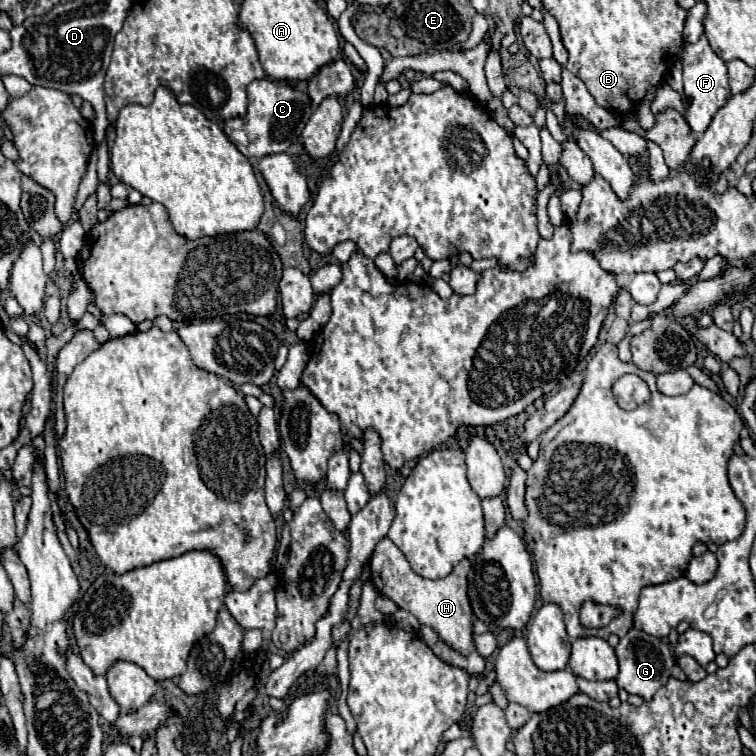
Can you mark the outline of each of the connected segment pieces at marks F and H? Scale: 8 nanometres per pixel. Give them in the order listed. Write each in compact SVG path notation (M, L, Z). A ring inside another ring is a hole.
M700 37L698 43L690 45L684 43L678 49L678 61L684 67L684 93L682 93L682 103L684 103L684 119L690 125L690 129L700 135L706 131L710 125L710 119L716 115L716 111L728 101L730 89L728 89L728 75L726 75L726 65L724 61L710 49L710 43Z
M384 537L374 547L374 553L370 557L370 575L372 575L370 581L376 587L376 591L380 595L386 595L388 599L392 599L400 609L410 611L420 621L420 625L432 627L448 645L460 649L462 653L474 651L472 607L470 607L468 595L466 595L468 569L470 569L470 561L464 559L454 567L454 571L446 579L436 579L436 581L424 579L410 569L404 553L388 537Z

